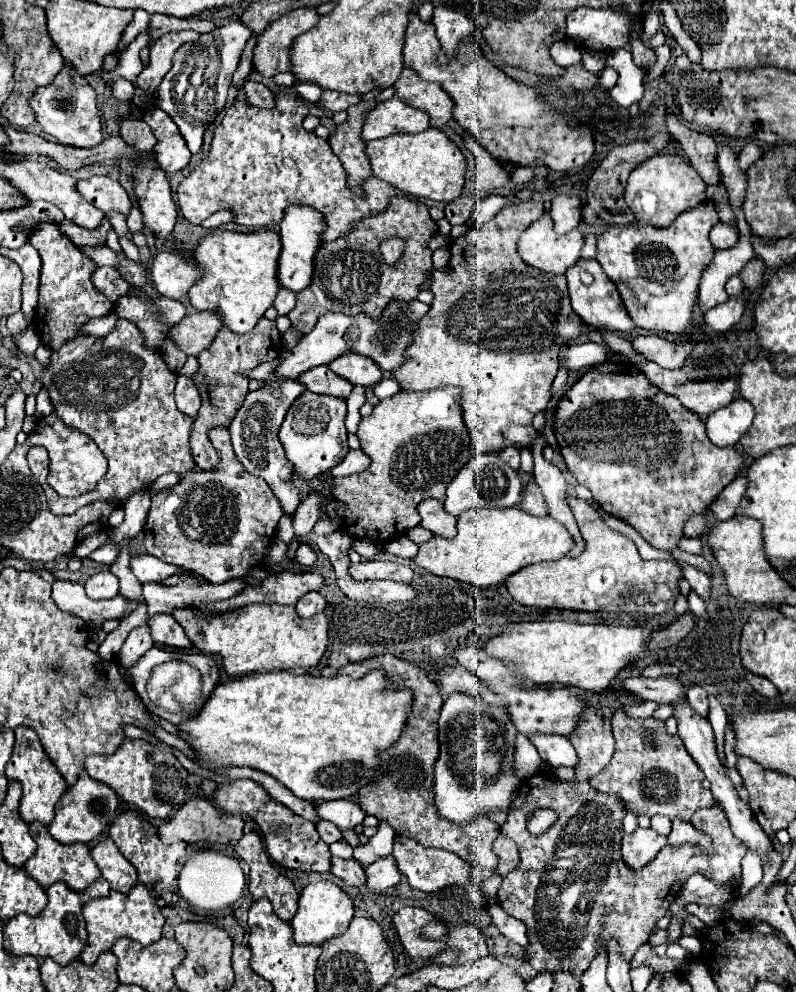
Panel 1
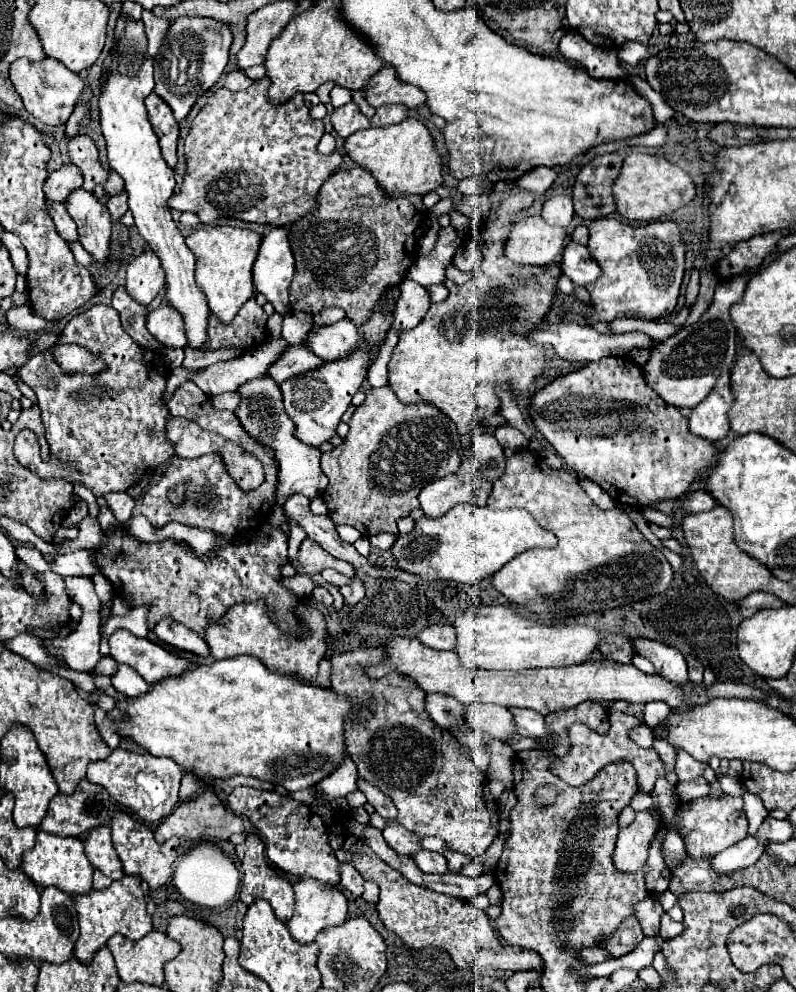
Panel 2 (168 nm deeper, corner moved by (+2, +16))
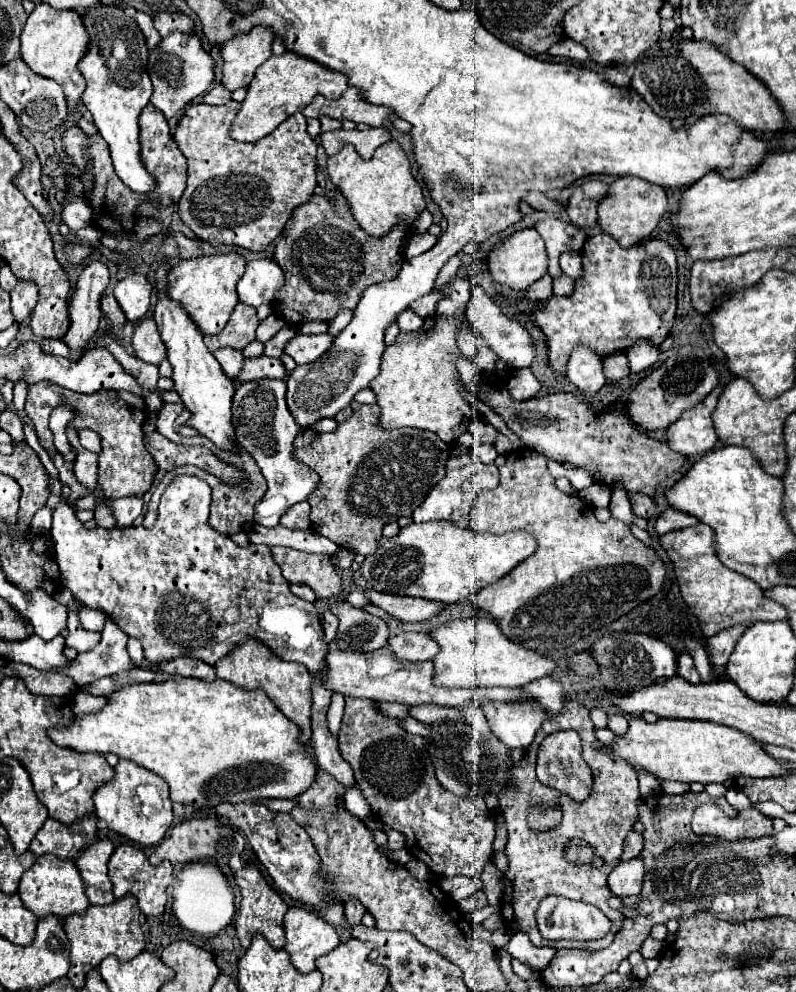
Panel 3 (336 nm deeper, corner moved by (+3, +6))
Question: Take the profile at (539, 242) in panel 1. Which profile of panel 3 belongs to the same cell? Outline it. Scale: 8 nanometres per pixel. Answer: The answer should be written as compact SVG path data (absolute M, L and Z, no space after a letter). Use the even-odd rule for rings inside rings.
M524 228L524 230L514 232L510 238L506 238L506 242L500 248L492 250L488 254L488 258L476 258L479 261L485 259L488 260L488 270L494 276L494 280L500 282L500 284L506 284L514 290L526 290L530 284L534 284L538 278L542 278L548 270L546 246L544 246L544 240L540 238L540 234L534 228Z

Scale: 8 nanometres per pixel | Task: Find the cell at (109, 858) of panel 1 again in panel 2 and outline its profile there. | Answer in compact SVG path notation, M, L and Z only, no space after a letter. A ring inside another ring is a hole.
M107 826L93 828L85 840L85 854L89 862L111 880L123 878L121 860L117 858L115 848L111 844L111 828Z

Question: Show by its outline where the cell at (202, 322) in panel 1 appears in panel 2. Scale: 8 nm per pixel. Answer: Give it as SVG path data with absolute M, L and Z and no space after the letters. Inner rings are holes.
M159 306L147 316L149 334L167 348L185 348L185 326L179 312L173 312L171 306Z

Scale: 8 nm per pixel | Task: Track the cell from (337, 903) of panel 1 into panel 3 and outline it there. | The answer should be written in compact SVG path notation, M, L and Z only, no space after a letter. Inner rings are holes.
M292 906L284 918L286 946L292 964L300 972L314 970L314 960L340 944L338 930L302 906Z

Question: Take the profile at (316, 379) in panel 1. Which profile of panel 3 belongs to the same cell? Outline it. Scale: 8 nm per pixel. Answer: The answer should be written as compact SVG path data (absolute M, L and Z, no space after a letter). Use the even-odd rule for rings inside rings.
M260 356L260 358L246 360L242 372L236 378L240 378L240 382L246 382L246 380L264 380L264 378L284 380L286 376L288 376L288 370L280 360Z

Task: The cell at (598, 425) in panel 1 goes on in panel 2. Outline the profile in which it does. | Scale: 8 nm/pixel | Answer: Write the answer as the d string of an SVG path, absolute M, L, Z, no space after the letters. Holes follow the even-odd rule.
M627 356L601 358L599 362L589 362L581 370L555 378L531 396L529 418L573 472L585 474L585 478L607 490L619 504L639 510L657 500L681 498L695 476L701 476L715 460L713 442L693 436L679 408L665 404L645 382L643 370Z

